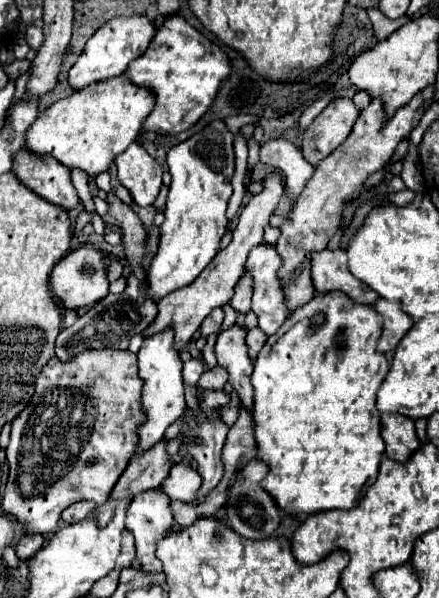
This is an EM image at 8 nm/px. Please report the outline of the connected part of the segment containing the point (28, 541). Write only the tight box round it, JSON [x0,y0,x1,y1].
[17,534,45,560]

